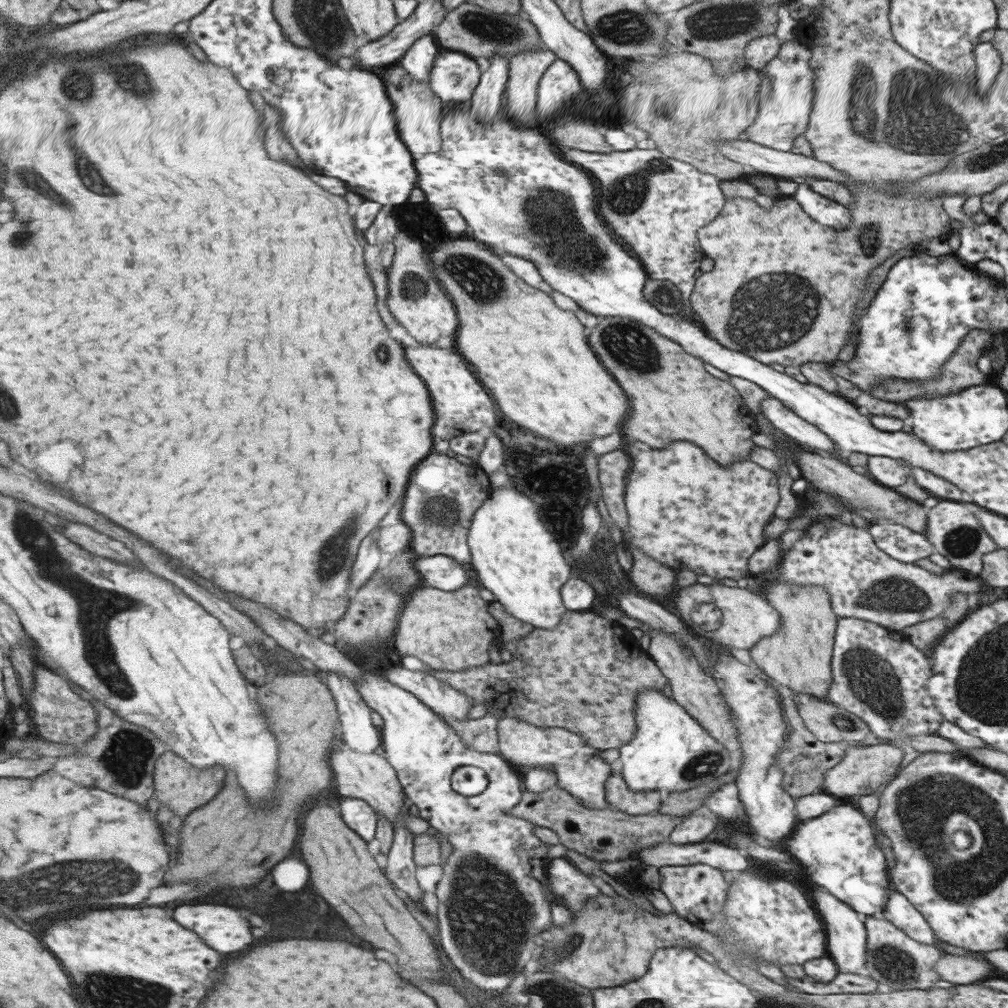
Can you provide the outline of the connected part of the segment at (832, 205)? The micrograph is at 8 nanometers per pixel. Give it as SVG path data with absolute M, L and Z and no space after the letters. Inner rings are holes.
M802 182L798 183L797 189L789 198L796 200L800 209L804 209L808 216L813 216L813 220L817 220L819 224L841 228L849 222L849 212L841 204L813 192Z

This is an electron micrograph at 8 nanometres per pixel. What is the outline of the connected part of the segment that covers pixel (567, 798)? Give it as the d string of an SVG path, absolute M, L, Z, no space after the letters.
M556 784L541 792L525 790L511 815L531 821L536 826L554 830L559 842L568 849L597 860L627 860L641 848L665 842L667 835L683 820L684 816L669 814L627 815L612 809L586 808L582 802Z

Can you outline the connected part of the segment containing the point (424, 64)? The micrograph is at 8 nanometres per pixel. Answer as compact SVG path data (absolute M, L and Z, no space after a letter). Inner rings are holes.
M432 34L417 38L417 41L411 43L405 53L400 56L399 66L403 67L417 81L428 83L429 69L431 69L433 57L438 53L433 39Z

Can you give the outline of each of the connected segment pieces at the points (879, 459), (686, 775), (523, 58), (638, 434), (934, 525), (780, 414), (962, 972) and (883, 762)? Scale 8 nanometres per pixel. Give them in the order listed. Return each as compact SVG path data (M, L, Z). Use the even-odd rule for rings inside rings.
M868 456L867 470L863 473L878 485L892 489L905 482L905 479L910 476L910 470L910 465L899 463L897 459L885 456Z
M647 688L645 696L641 696L641 708L637 708L637 736L633 735L628 744L623 744L618 749L618 759L621 762L619 775L624 781L625 787L633 792L683 792L699 787L700 785L709 785L711 780L719 778L729 762L729 752L725 746L718 744L709 736L707 730L699 724L693 716L685 712L685 708L677 704L673 698L668 698L661 690Z
M525 49L508 57L508 77L504 107L517 123L531 126L537 122L537 90L541 75L552 65L556 53L551 49Z
M599 316L597 320L597 326L590 331L589 344L601 356L601 364L621 380L629 400L633 400L633 416L625 424L624 436L651 448L665 448L671 442L685 440L713 456L721 468L749 457L755 424L727 381L710 375L699 358L631 318Z
M938 500L938 503L926 510L925 536L937 554L947 558L952 570L964 571L969 575L981 572L981 556L997 549L991 538L983 532L969 510L961 502Z
M772 397L761 400L759 411L773 427L781 430L785 436L800 443L801 446L811 446L816 452L828 456L834 454L835 446L833 446L833 440L829 440L829 436L825 436L820 429L785 408L779 400Z
M942 953L935 964L940 979L953 985L966 985L987 979L995 967L979 955L958 956Z
M878 743L865 747L856 745L848 747L844 751L841 761L823 774L822 787L825 786L825 788L822 791L828 794L835 794L835 796L849 796L849 798L871 794L873 788L877 789L888 780L891 780L891 778L894 778L903 756L904 752L900 748L890 744Z

